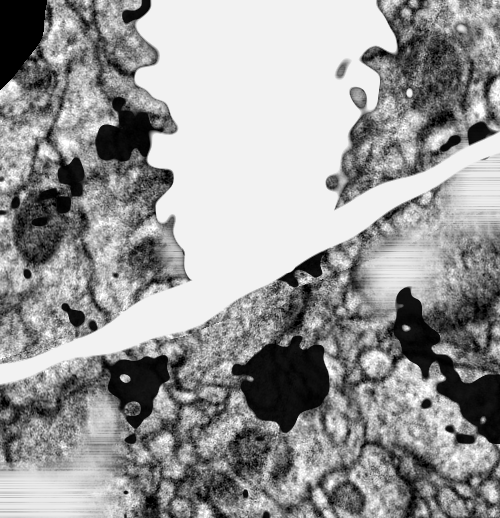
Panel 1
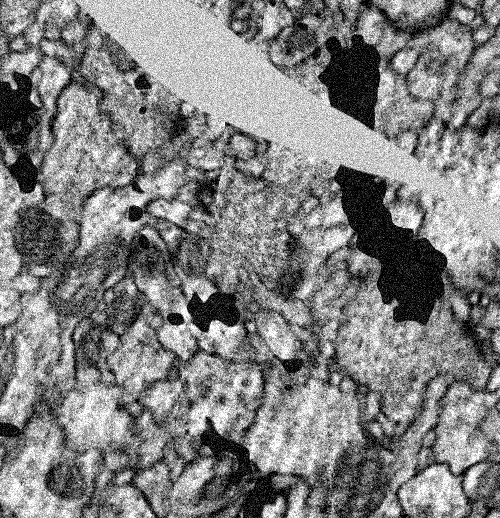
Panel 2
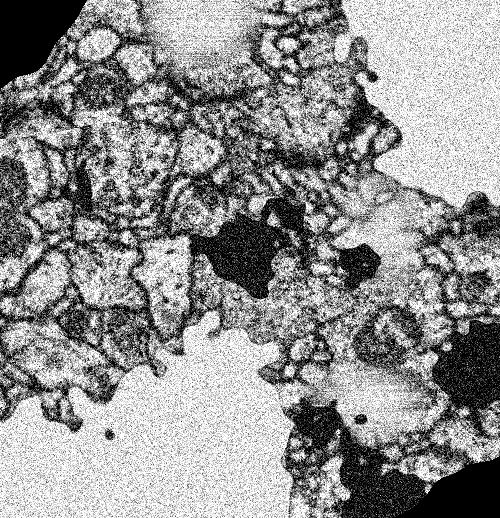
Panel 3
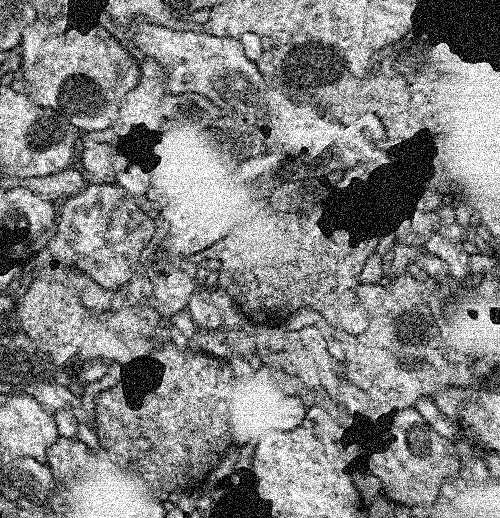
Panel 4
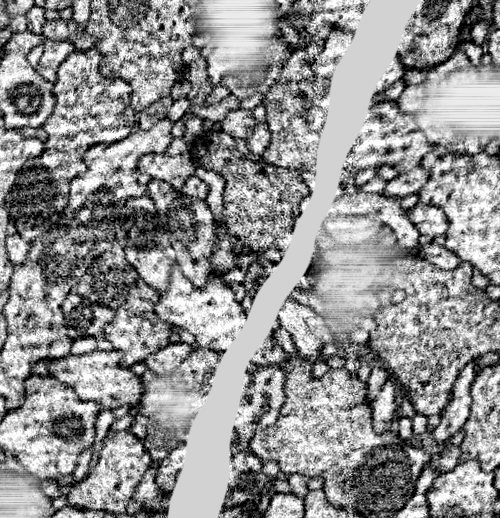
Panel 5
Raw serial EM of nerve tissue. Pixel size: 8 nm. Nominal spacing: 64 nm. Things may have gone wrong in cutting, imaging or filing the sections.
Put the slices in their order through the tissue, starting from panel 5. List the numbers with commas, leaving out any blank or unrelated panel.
5, 2, 4, 1, 3

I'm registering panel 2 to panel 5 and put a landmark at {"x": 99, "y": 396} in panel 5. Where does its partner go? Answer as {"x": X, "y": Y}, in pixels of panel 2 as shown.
{"x": 97, "y": 446}

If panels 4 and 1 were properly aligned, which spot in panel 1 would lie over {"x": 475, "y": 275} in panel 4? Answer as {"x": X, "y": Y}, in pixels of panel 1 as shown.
{"x": 178, "y": 489}

